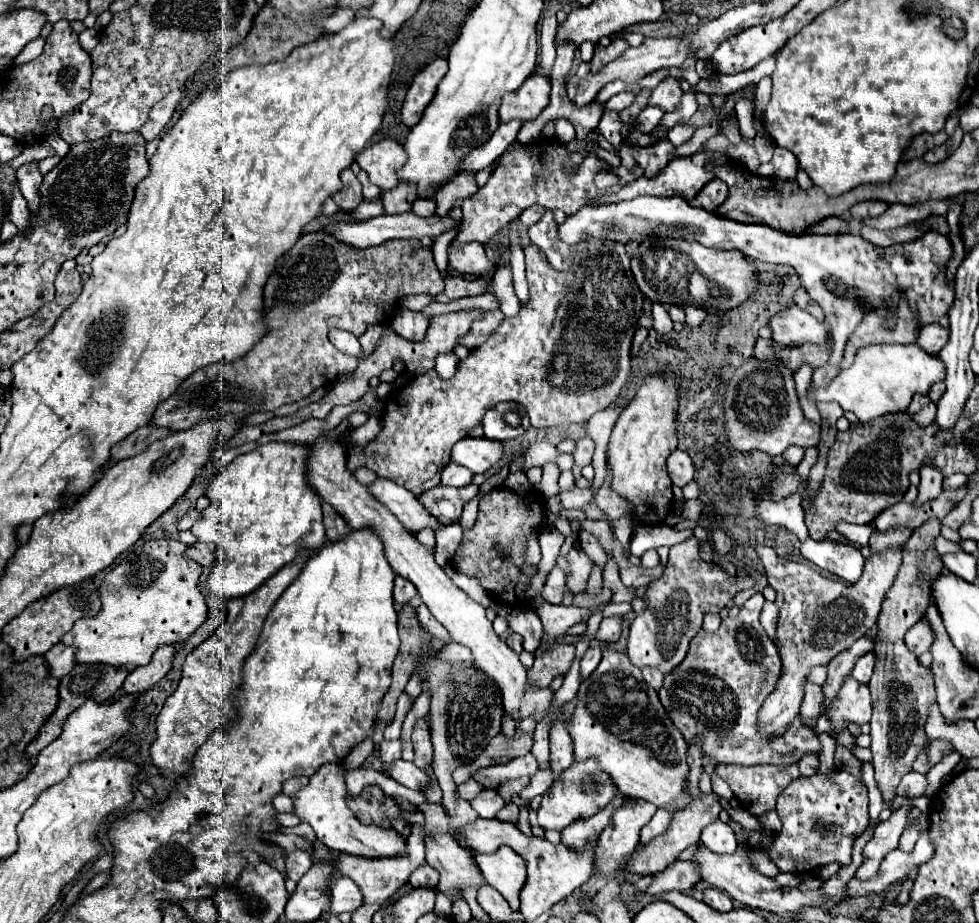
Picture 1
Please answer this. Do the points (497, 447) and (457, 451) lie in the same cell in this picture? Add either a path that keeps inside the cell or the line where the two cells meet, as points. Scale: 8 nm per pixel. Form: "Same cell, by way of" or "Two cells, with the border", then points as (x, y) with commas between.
Same cell, by way of (477, 448)

